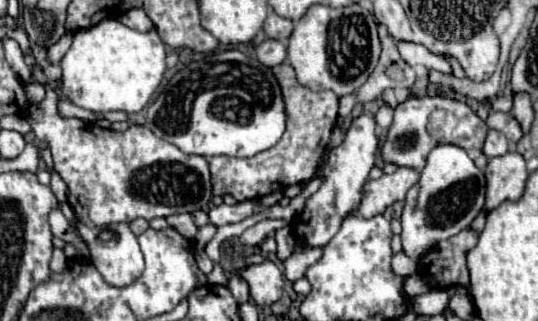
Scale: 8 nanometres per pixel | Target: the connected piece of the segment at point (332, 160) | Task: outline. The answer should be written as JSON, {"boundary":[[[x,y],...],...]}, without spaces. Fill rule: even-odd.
{"boundary":[[[362,113],[352,119],[344,141],[328,153],[328,159],[320,171],[322,185],[320,189],[306,201],[306,207],[300,215],[294,217],[292,229],[296,237],[304,237],[310,247],[324,247],[340,229],[340,223],[346,215],[354,213],[358,201],[362,197],[362,187],[368,181],[368,173],[374,167],[374,153],[378,151],[376,137],[376,121],[374,115]]]}

